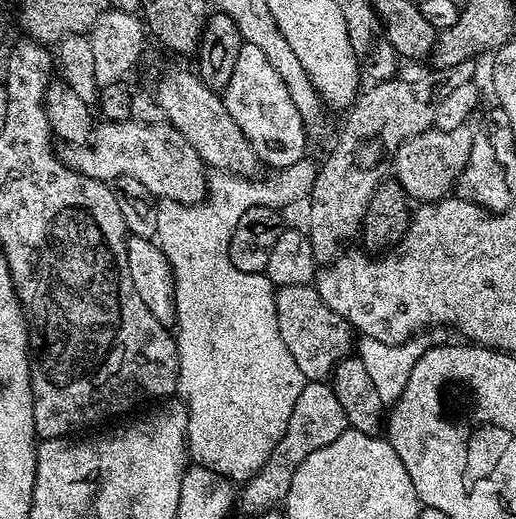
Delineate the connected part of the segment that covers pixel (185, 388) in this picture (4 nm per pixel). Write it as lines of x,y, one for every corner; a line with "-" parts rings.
215,179
215,191
208,194
205,201
192,203
172,203
163,201
158,204
159,209
154,212
156,221
157,243
167,255
168,261
174,271
175,279
175,313
177,316
177,346
179,348
179,386
177,388
178,398
184,407
187,408
187,454
200,467
208,467
215,470
230,481
246,481
252,479
257,472
265,465
265,461
281,441
285,429
289,425
289,413
293,413
293,401
297,394
297,372
295,362
285,349
285,341
279,332
279,318
275,312
276,288
270,279
263,273
243,273
233,265
229,257
229,241
237,221
243,214
243,207
251,203
251,195
259,199
259,195
267,195
263,187
247,187
246,183
227,183
227,179

